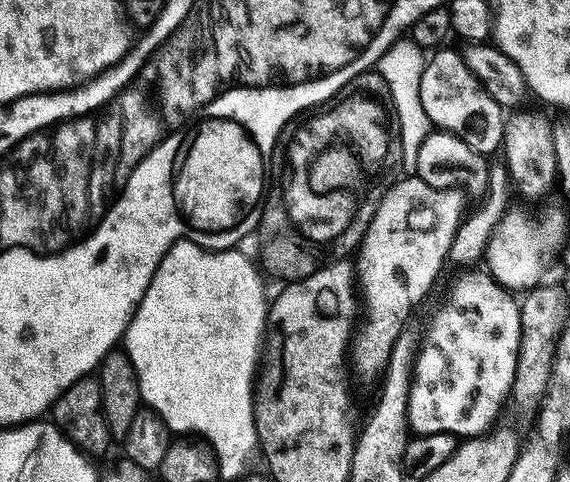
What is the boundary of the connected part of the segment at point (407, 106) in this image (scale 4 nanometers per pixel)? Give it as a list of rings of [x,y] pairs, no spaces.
[[[401,37],[382,53],[378,60],[375,70],[385,78],[388,86],[387,98],[392,101],[392,107],[396,110],[396,123],[400,126],[400,157],[403,166],[408,169],[415,168],[418,161],[418,149],[422,149],[422,141],[433,130],[432,123],[426,117],[426,109],[422,109],[422,73],[426,62],[425,48],[419,47],[411,37]]]

